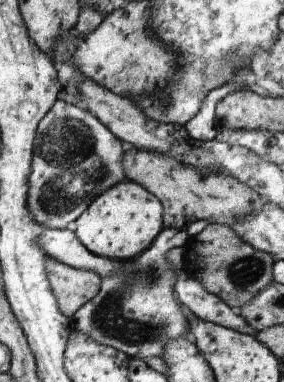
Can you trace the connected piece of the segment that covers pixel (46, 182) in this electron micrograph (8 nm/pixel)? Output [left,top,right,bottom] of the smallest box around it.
[29,95,126,229]

